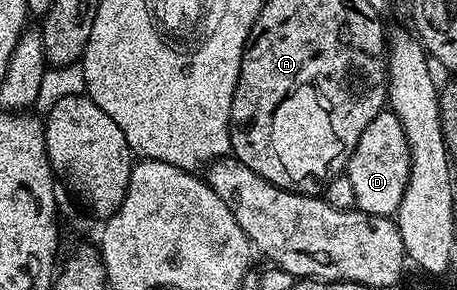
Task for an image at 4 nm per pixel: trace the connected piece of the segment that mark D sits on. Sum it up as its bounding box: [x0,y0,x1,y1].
[347,112,409,215]

